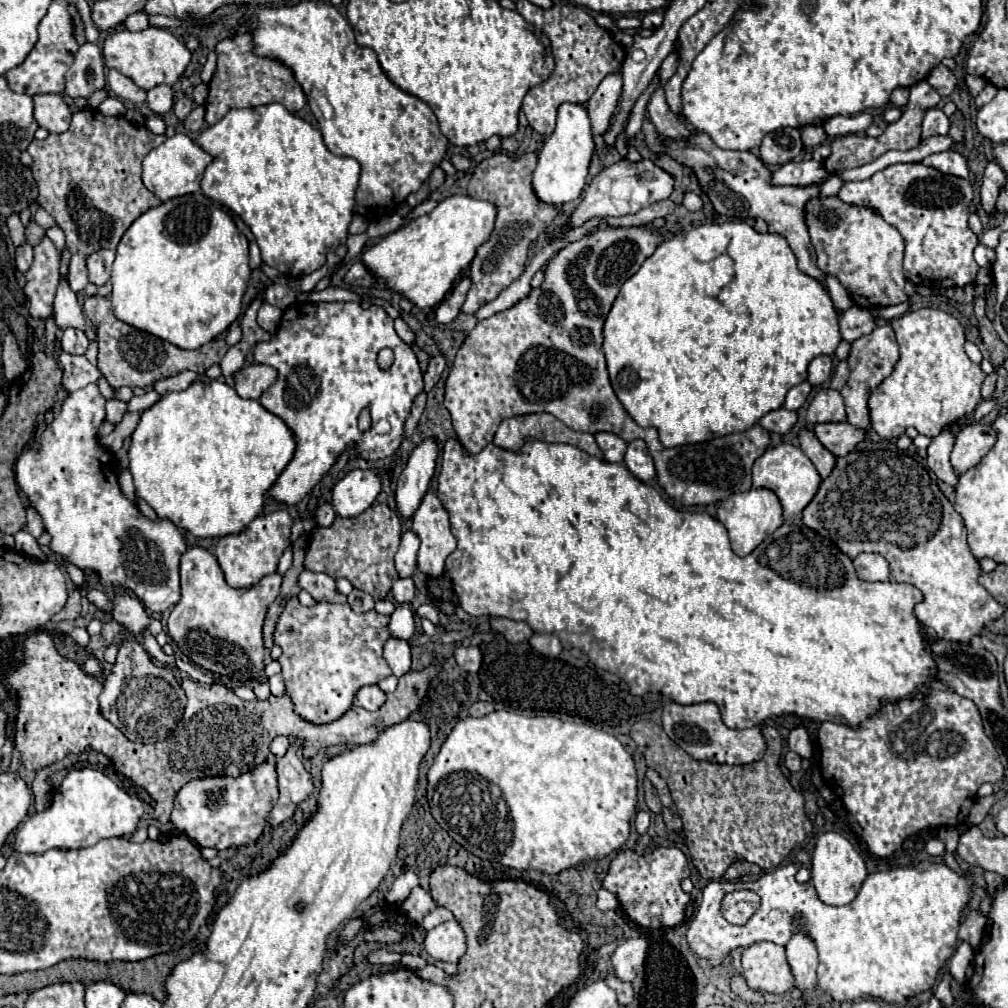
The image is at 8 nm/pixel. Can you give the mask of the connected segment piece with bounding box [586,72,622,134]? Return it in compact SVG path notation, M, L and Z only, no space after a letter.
M612 72L600 82L596 92L588 100L586 108L588 108L588 114L592 116L594 134L606 132L620 94L622 94L622 72Z

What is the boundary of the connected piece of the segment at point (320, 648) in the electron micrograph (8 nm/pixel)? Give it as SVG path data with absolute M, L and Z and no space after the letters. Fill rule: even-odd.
M290 598L280 614L276 624L274 642L282 648L282 656L278 658L282 666L282 674L286 680L286 694L294 704L294 712L312 724L328 724L338 720L352 708L354 694L366 684L378 684L380 680L392 674L390 666L382 656L382 646L390 638L388 634L388 616L378 614L376 610L356 614L348 604L314 604L302 606L298 598Z

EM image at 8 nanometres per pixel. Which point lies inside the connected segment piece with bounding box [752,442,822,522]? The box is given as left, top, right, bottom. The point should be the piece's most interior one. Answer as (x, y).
(785, 469)

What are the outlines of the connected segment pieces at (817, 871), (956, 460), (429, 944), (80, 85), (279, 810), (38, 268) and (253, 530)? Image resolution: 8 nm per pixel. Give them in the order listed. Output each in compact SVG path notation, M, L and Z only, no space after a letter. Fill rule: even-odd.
M826 832L826 834L822 834L818 838L816 848L814 848L814 856L812 856L810 872L812 872L812 880L810 882L816 888L818 898L822 902L834 904L834 906L850 904L856 898L856 894L858 894L866 874L868 874L866 864L860 858L860 854L854 850L854 846L844 836L836 834L836 832Z
M972 424L960 430L950 454L954 474L960 476L968 468L976 466L980 458L988 454L994 442L996 442L996 432L988 424Z
M456 920L438 924L430 932L426 932L424 950L434 960L456 964L458 958L464 954L464 948L466 948L466 936Z
M86 42L80 46L74 64L70 66L66 74L66 88L64 96L80 98L80 96L92 96L96 90L104 88L104 58L96 44Z
M290 748L276 764L280 780L280 800L270 812L270 824L278 826L288 820L296 806L314 792L312 774L304 768L302 760L296 756L296 748Z
M44 236L34 246L34 262L24 274L24 294L32 318L46 320L54 314L53 302L59 285L60 263L61 254L52 244L52 240Z
M276 510L272 514L262 514L250 522L248 528L244 528L238 534L228 534L218 540L218 546L214 550L216 560L224 572L226 582L232 588L250 588L258 584L264 576L276 572L278 560L282 552L290 544L292 534L292 518L286 510Z

